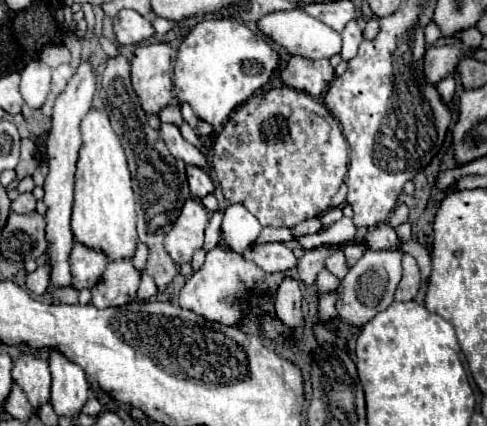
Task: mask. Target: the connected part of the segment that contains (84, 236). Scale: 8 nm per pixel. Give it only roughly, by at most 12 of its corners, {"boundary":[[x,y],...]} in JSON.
{"boundary":[[103,109],[81,123],[71,229],[133,257],[135,195]]}

